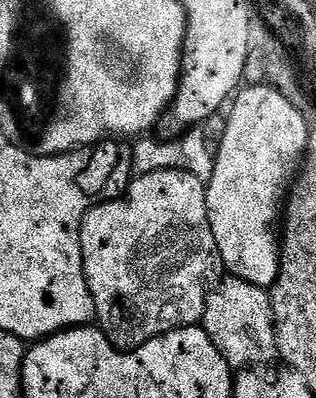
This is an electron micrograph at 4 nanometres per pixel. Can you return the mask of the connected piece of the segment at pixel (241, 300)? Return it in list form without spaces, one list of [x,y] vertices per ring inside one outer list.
[[[227,277],[224,283],[212,286],[203,310],[201,326],[232,368],[263,369],[259,367],[279,359],[270,294],[249,281]]]

